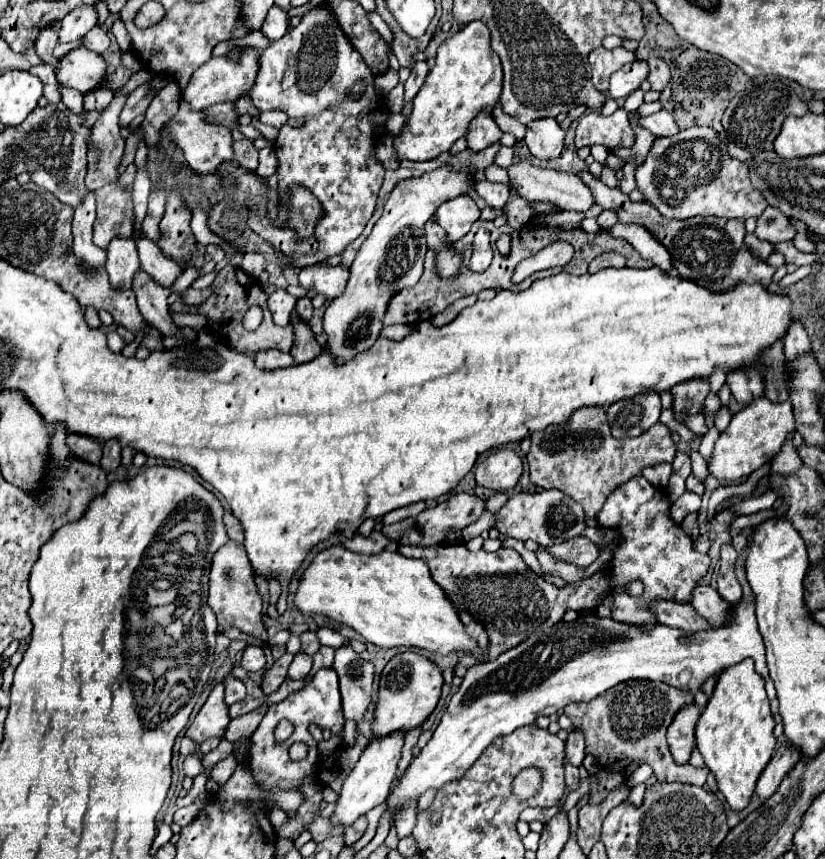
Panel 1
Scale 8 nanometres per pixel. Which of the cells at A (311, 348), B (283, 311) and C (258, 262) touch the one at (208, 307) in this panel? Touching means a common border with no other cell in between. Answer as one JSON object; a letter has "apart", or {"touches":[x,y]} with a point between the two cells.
{"A":{"touches":[293,335]},"B":{"touches":[272,315]},"C":{"touches":[247,273]}}

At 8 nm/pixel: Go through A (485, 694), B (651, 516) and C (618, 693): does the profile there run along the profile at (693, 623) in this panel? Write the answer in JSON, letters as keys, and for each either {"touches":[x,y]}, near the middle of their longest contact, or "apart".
{"A":{"touches":[683,630]},"B":{"touches":[664,600]},"C":"apart"}

